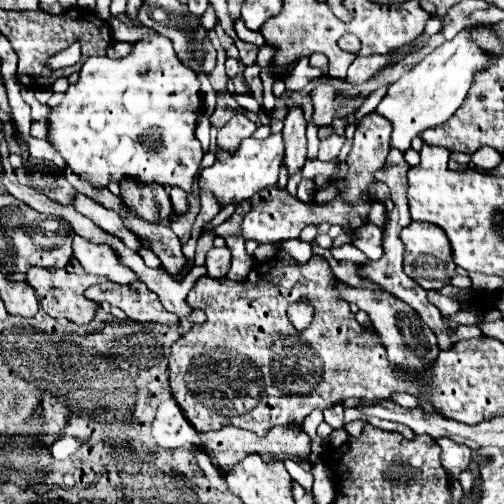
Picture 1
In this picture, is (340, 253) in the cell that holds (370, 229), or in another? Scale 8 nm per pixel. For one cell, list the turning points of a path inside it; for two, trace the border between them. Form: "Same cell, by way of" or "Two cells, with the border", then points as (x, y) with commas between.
Two cells, with the border (352, 243), (354, 246), (360, 249), (367, 256), (367, 258), (370, 259), (370, 261)

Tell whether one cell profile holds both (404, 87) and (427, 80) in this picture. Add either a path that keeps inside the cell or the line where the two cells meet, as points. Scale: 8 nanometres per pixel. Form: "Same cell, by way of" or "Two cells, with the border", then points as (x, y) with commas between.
Same cell, by way of (415, 84)

